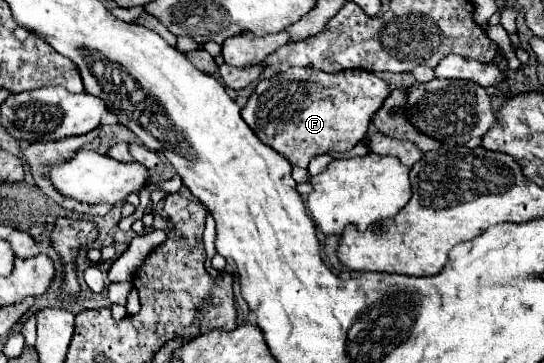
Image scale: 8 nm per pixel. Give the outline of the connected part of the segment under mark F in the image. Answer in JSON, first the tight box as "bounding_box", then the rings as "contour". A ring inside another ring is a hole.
{"bounding_box":[242,67,388,169],"contour":[[[290,67],[256,85],[242,109],[242,119],[262,143],[276,145],[276,151],[282,153],[292,167],[306,169],[316,155],[332,151],[344,153],[364,139],[388,91],[386,81],[364,69],[324,73],[318,69]]]}

